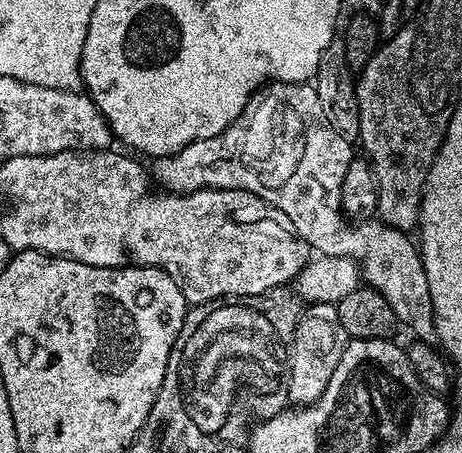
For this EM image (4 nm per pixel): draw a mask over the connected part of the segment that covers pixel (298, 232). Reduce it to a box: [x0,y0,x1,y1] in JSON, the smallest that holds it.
[153,82,439,344]

